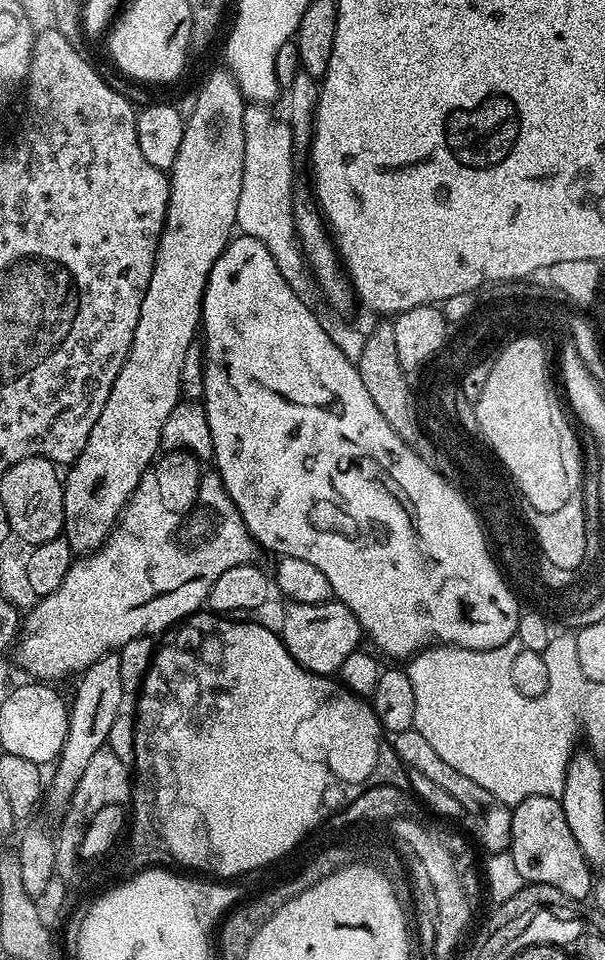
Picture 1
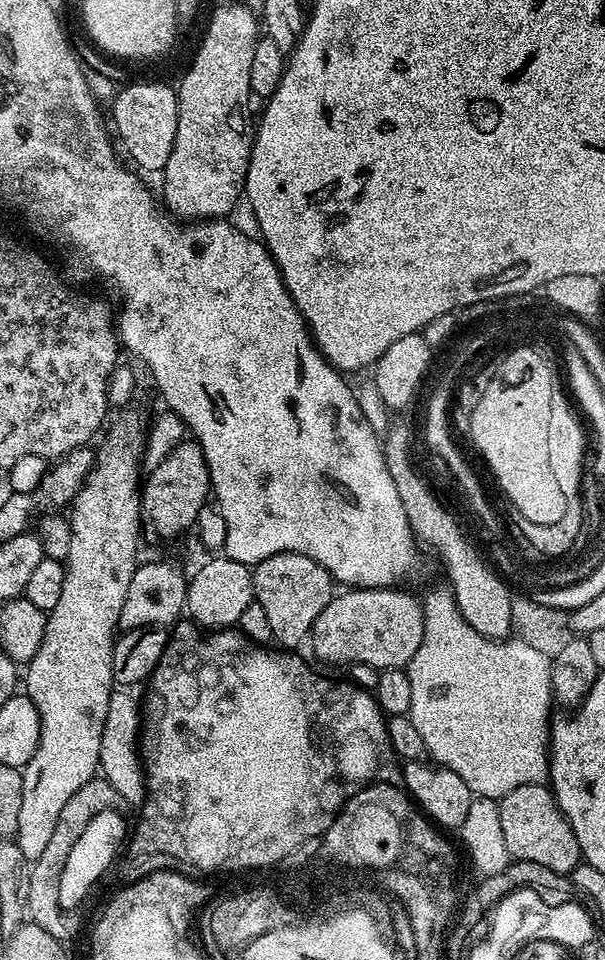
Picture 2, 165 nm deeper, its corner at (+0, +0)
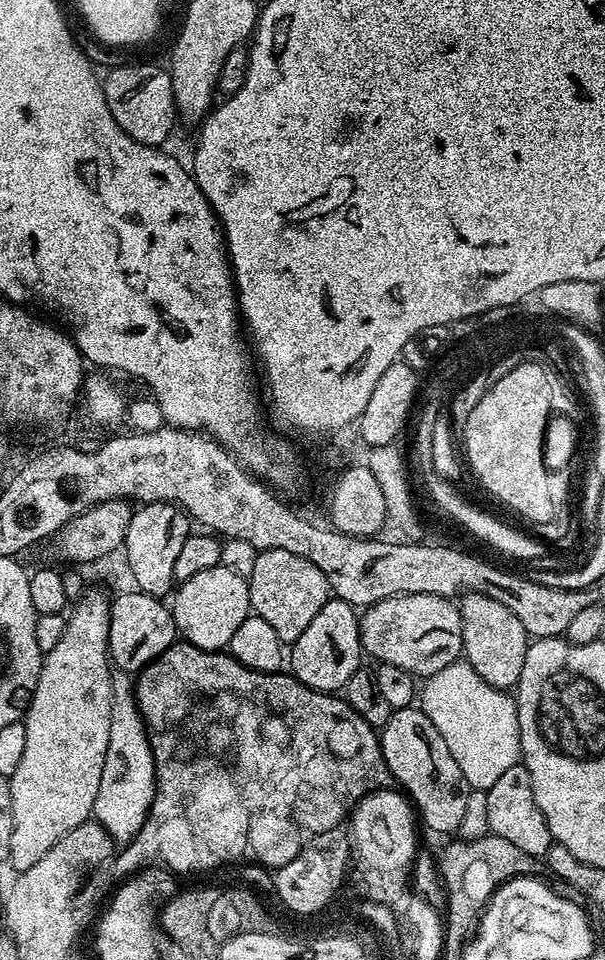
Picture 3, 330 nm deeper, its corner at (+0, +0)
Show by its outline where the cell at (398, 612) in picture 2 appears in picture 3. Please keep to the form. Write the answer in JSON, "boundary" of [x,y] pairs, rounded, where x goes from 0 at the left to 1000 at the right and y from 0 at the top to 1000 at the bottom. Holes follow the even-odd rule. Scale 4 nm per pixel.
{"boundary":[[[717,619],[646,621],[600,634],[595,642],[595,673],[607,682],[610,679],[617,683],[617,689],[645,694],[664,694],[664,698],[689,706],[716,704],[724,698],[731,698],[731,694],[740,694],[749,689],[762,686],[767,670],[760,634],[739,621]]]}

